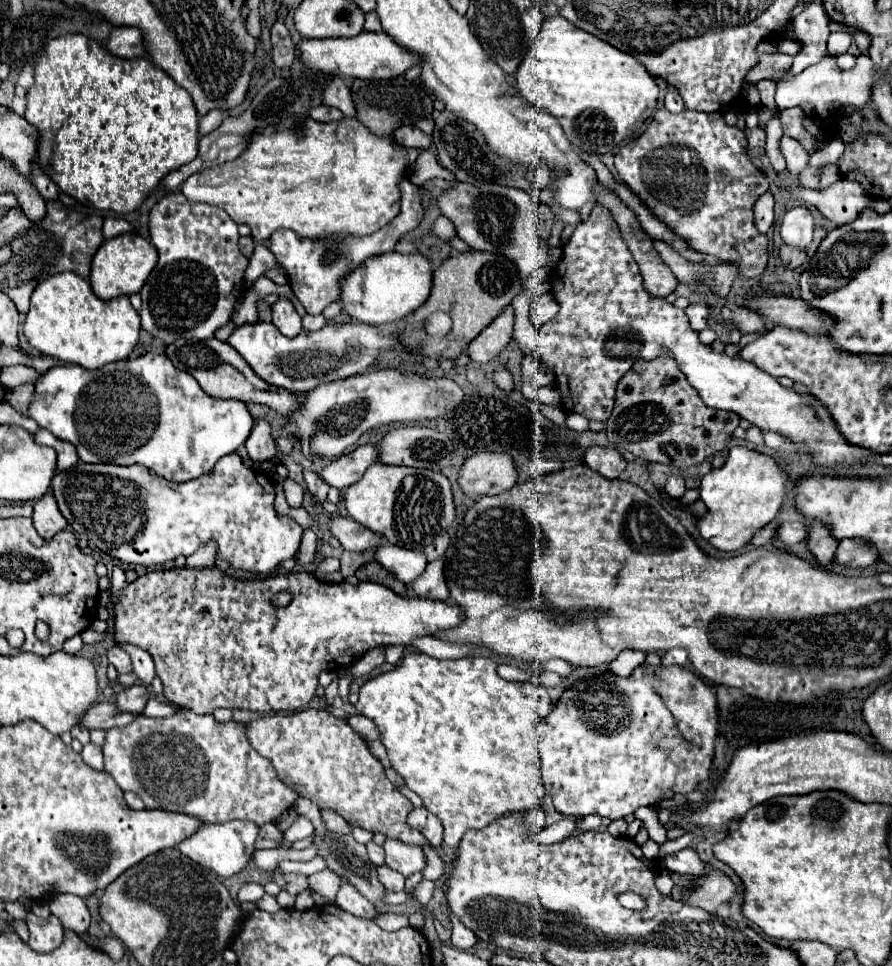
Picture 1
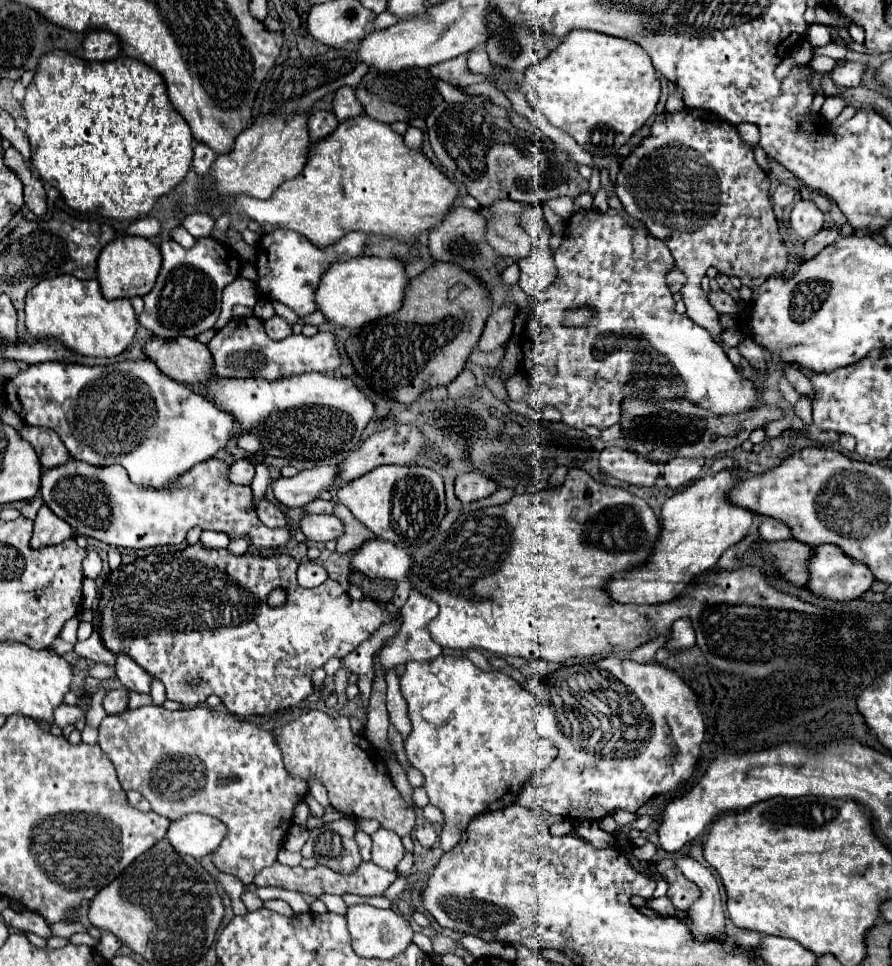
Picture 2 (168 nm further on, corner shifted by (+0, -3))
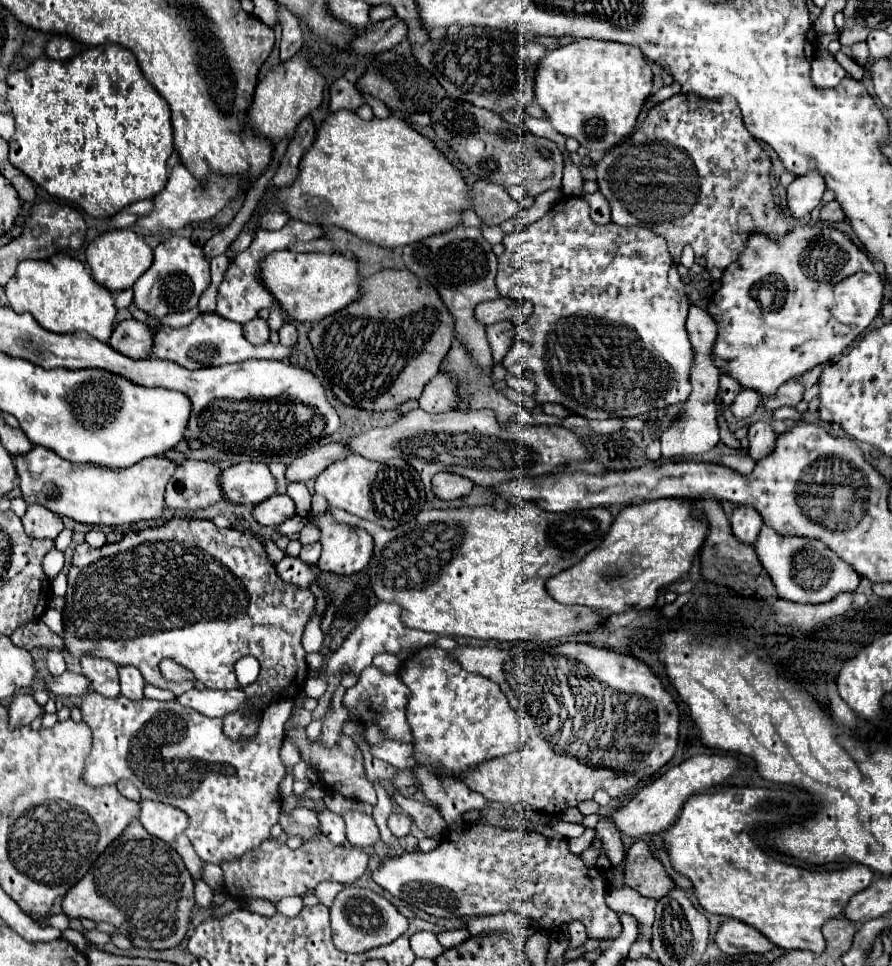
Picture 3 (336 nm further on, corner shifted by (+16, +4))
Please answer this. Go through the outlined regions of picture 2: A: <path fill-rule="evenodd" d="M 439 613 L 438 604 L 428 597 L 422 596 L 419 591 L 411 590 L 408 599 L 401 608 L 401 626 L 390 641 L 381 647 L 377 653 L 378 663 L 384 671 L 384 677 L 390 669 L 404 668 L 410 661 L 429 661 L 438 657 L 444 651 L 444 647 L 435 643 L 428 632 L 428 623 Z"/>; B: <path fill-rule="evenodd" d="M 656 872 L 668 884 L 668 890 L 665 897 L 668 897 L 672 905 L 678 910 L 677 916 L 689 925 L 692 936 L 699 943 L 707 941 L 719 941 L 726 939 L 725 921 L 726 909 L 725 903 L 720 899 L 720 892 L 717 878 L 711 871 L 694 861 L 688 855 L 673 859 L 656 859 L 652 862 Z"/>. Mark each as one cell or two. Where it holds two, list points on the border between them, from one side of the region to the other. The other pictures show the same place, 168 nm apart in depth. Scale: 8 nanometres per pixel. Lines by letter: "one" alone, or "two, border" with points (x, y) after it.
A: one
B: two, border (676, 860), (676, 867), (699, 890), (697, 898), (685, 909), (678, 911)

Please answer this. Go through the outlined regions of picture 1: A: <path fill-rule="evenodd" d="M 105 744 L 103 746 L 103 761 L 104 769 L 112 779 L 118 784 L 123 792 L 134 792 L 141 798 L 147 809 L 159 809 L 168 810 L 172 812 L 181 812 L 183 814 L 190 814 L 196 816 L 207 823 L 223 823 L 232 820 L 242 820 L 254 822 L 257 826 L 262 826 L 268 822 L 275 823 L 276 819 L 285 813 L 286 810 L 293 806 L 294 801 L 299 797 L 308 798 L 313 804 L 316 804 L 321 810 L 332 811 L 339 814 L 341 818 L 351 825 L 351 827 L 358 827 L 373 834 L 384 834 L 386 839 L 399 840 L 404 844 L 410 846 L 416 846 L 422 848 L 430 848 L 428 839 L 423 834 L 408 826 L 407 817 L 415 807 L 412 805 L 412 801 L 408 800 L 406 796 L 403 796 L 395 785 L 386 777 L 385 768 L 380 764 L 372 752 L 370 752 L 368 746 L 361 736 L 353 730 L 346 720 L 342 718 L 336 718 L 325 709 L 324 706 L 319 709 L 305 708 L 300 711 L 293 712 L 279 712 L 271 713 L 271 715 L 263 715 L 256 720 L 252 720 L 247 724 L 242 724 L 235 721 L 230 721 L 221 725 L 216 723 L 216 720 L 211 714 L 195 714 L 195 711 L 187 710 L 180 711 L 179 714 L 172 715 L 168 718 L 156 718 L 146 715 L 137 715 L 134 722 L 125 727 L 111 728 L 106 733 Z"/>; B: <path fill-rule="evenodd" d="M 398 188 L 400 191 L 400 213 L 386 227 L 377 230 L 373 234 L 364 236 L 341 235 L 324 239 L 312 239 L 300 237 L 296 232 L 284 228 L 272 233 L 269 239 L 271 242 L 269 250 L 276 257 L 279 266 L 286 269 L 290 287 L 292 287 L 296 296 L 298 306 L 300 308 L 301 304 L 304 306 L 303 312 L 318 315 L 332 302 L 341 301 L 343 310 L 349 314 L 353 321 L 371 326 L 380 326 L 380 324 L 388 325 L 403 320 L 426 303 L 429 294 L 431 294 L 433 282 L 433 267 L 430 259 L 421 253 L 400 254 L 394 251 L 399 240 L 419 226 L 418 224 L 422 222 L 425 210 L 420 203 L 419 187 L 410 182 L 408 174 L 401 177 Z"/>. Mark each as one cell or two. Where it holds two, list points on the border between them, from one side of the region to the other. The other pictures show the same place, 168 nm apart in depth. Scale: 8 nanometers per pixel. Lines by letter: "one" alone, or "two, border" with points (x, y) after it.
A: two, border (244, 724), (244, 735), (249, 744), (270, 762), (275, 774), (299, 796)
B: two, border (393, 251), (368, 257), (348, 273), (341, 280), (341, 300)

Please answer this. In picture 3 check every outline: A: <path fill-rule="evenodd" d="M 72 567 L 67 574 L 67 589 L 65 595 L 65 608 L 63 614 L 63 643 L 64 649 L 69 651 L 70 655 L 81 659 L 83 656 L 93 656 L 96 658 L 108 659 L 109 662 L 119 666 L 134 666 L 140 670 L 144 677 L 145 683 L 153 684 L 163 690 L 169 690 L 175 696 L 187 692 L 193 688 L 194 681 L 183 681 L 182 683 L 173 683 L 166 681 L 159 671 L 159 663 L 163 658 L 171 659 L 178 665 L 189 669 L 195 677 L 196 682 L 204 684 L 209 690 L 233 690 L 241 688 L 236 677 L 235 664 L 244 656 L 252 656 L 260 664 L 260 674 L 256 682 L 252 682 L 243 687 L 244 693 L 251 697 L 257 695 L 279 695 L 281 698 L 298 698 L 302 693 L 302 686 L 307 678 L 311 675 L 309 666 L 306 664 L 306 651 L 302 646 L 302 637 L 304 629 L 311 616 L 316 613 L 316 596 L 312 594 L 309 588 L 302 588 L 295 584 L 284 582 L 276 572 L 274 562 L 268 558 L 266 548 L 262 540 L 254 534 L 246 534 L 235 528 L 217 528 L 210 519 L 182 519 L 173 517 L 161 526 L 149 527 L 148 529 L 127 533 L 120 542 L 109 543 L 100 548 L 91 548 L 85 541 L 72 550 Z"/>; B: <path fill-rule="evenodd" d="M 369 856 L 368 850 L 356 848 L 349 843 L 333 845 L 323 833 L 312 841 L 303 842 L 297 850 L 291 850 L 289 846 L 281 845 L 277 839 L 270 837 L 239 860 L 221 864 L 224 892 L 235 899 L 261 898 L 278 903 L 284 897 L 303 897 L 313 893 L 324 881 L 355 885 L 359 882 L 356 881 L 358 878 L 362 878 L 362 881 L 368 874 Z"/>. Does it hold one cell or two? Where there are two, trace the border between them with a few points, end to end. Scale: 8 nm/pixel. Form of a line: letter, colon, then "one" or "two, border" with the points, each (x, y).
A: one
B: one

